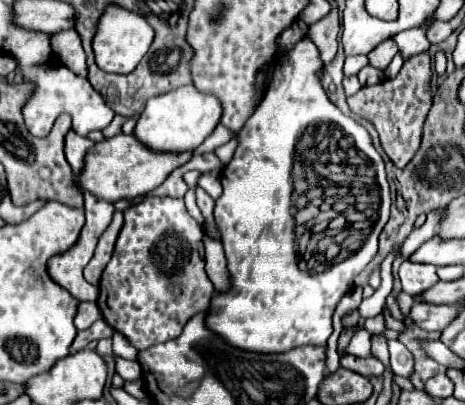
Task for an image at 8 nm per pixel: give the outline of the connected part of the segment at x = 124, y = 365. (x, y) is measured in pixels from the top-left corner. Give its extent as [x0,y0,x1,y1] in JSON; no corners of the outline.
[115,356,141,382]

